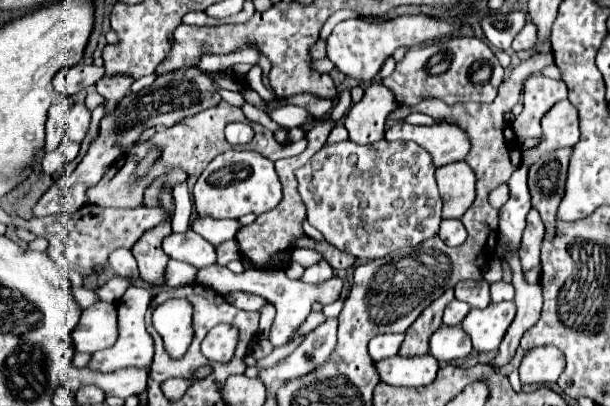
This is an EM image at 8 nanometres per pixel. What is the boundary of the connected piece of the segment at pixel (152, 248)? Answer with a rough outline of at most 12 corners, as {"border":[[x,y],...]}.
{"border":[[171,219],[151,227],[133,245],[141,279],[161,285],[169,257],[161,241]]}

